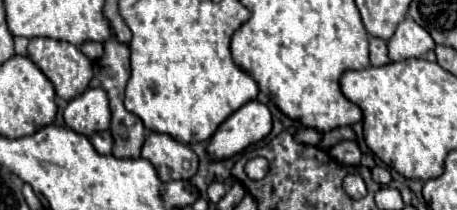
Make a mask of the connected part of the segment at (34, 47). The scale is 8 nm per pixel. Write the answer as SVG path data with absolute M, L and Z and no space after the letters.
M32 38L28 44L28 56L54 84L56 96L64 100L80 96L92 80L92 60L70 42L60 42L54 38Z

